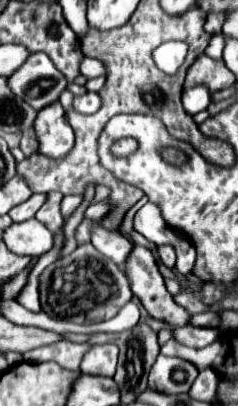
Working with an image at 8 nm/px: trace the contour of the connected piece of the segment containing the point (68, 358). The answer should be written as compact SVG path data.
M59 341L55 345L47 345L47 347L39 347L33 351L27 351L23 357L29 363L45 363L45 361L55 361L59 365L63 365L69 371L79 371L83 353L87 353L87 349L91 349L89 343L71 343L71 341Z

